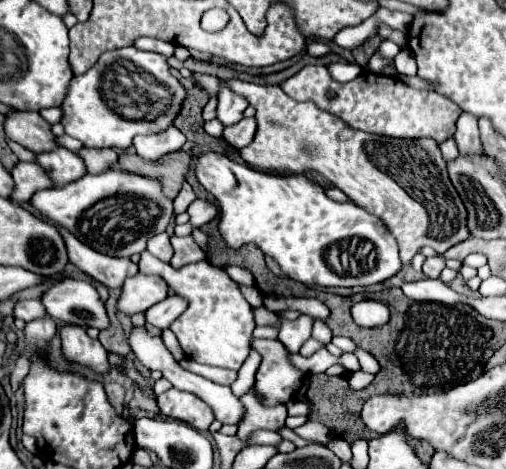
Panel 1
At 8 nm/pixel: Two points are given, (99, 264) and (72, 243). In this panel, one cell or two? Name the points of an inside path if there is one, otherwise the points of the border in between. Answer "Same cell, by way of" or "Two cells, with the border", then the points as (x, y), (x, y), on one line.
Same cell, by way of (86, 257)

